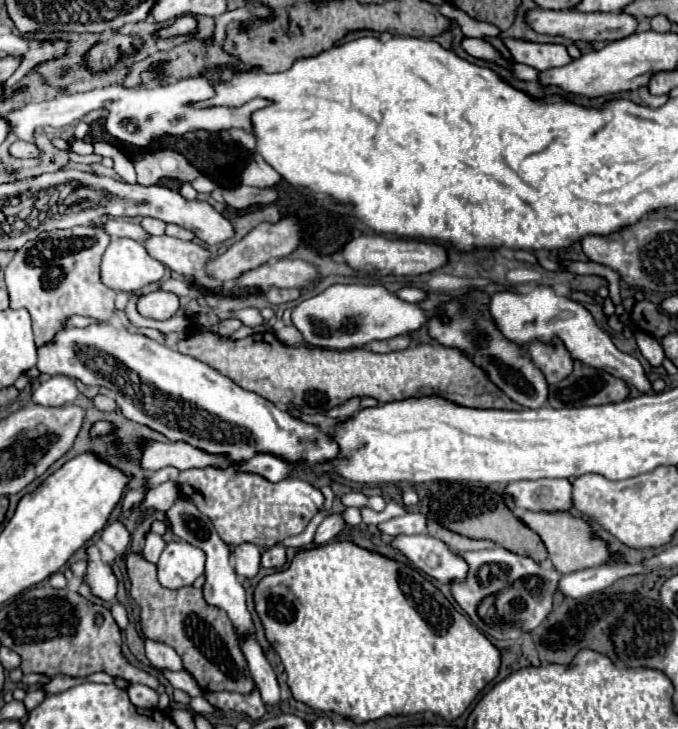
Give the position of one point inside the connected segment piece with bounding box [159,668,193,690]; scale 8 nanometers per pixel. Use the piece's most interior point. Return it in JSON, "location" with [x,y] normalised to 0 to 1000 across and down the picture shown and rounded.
{"location":[270,933]}

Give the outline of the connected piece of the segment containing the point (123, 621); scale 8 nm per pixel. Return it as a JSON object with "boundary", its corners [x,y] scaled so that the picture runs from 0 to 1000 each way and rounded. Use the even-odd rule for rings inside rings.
{"boundary":[[[170,826],[170,829],[158,829],[158,831],[161,831],[161,837],[164,838],[167,848],[170,848],[174,859],[184,864],[187,856],[190,856],[190,845],[187,845],[184,831],[178,831],[178,829],[173,829],[173,826]]]}

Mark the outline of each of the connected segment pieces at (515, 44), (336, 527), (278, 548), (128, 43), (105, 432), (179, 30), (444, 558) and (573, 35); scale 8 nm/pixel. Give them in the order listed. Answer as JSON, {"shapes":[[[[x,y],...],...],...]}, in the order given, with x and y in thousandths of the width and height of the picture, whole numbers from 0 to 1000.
{"shapes":[[[[745,52],[742,60],[748,63],[760,85],[777,88],[795,99],[819,91],[833,91],[842,85],[830,60],[792,60],[765,52]]],[[[503,702],[485,705],[479,708],[479,713],[471,719],[468,730],[465,730],[465,746],[482,746],[485,741],[491,741],[503,727],[509,724],[509,711]]],[[[406,746],[385,757],[385,776],[388,779],[417,779],[420,776],[420,752],[414,746]]],[[[173,44],[161,55],[149,55],[137,60],[122,77],[122,82],[134,99],[161,99],[178,80],[205,71],[208,63],[211,63],[208,49]]],[[[140,579],[134,584],[134,601],[149,601],[149,598],[161,598],[170,593],[170,582],[167,579]]],[[[270,22],[270,25],[261,25],[255,36],[249,38],[240,38],[232,44],[232,49],[237,52],[246,52],[246,49],[264,49],[264,47],[282,47],[288,44],[288,25],[285,22]]],[[[633,733],[615,735],[586,735],[577,749],[594,757],[615,779],[621,779],[636,793],[665,804],[665,798],[683,798],[689,793],[689,771],[683,763],[668,757],[656,743]]],[[[792,11],[780,16],[777,22],[780,36],[795,44],[795,47],[810,47],[810,49],[830,49],[845,58],[904,58],[904,55],[919,55],[931,47],[937,47],[942,30],[937,22],[925,16],[901,16],[901,19],[860,19],[854,14],[801,14]]]]}

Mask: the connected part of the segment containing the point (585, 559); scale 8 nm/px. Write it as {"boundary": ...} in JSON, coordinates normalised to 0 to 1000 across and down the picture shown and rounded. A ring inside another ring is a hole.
{"boundary":[[[757,697],[760,708],[765,708],[780,724],[786,724],[798,741],[804,743],[807,749],[807,757],[810,757],[810,765],[816,771],[816,776],[827,785],[827,787],[842,787],[842,785],[851,785],[851,782],[863,782],[863,779],[878,779],[878,776],[886,776],[886,774],[895,774],[901,771],[907,763],[913,760],[904,760],[895,749],[892,741],[886,738],[878,738],[875,735],[875,727],[872,727],[872,719],[866,711],[860,708],[848,708],[842,702],[836,705],[795,705],[795,702],[786,702],[786,700],[771,700],[771,697]]]}

